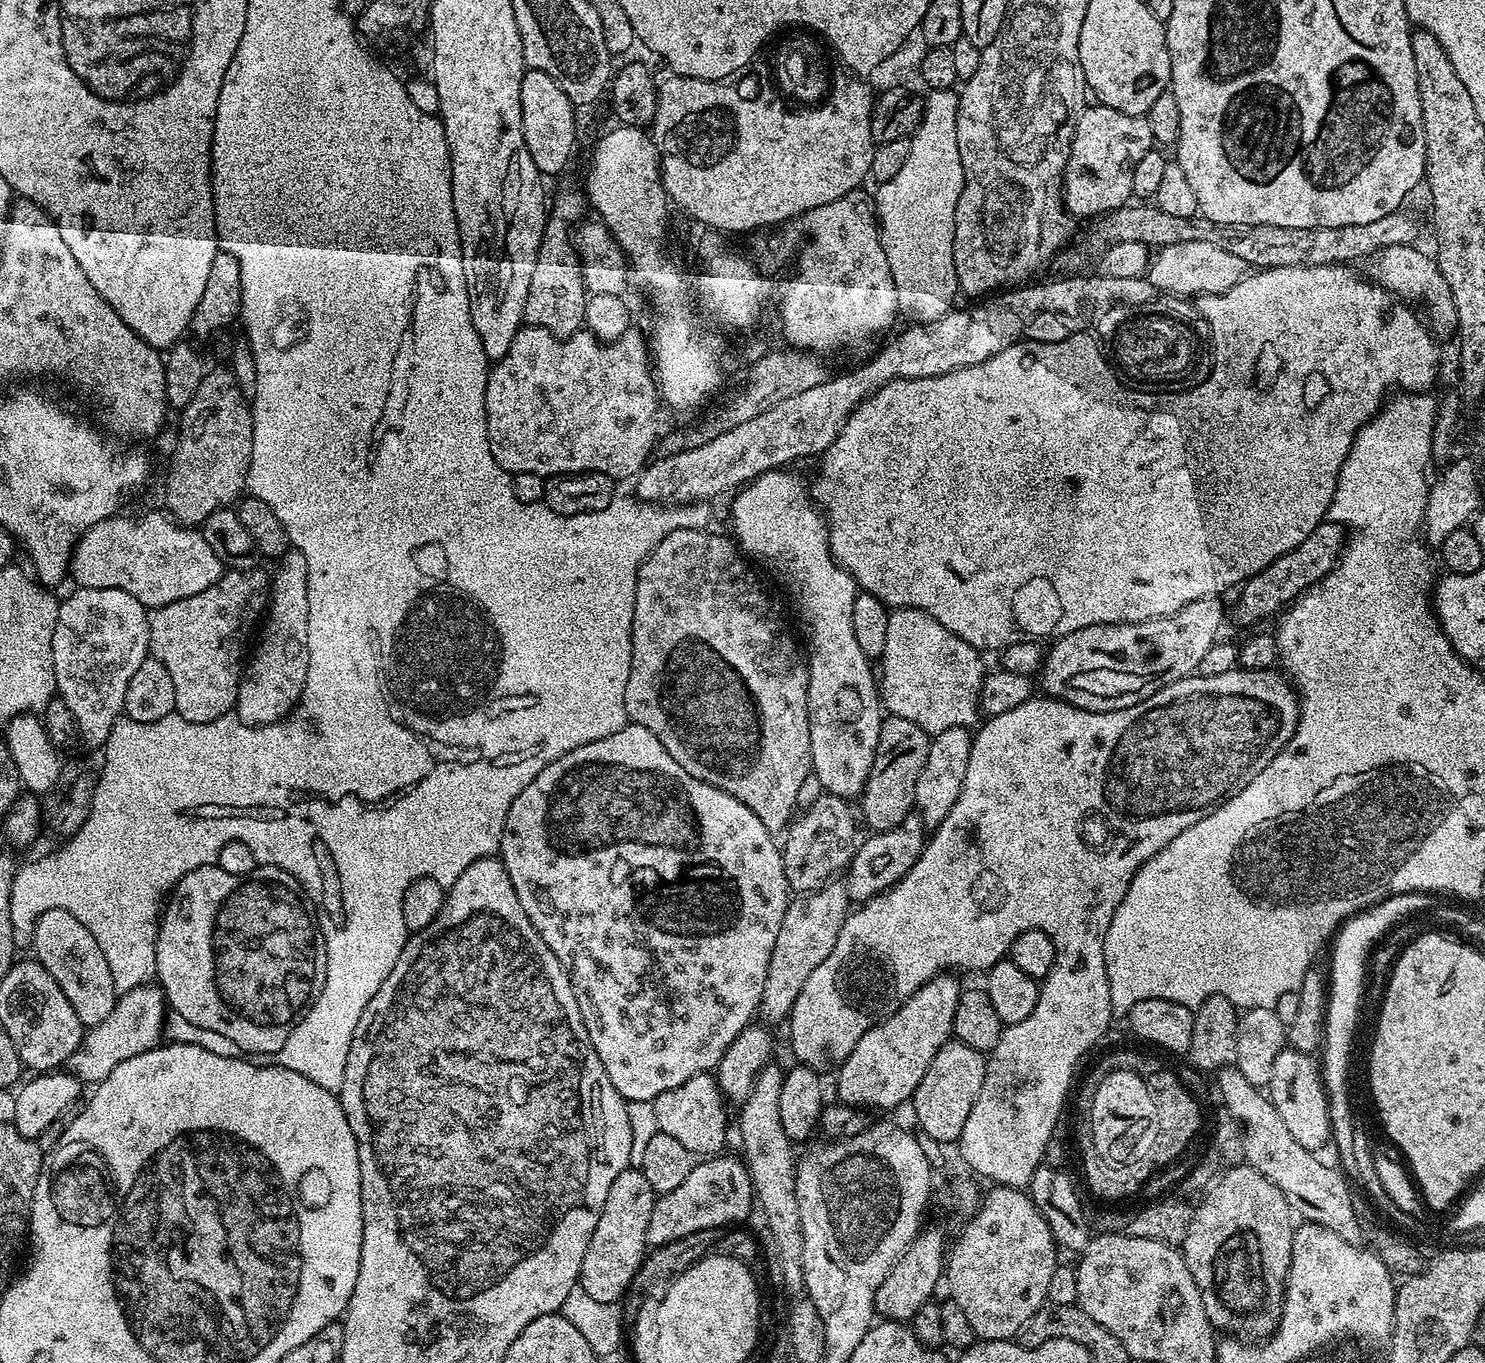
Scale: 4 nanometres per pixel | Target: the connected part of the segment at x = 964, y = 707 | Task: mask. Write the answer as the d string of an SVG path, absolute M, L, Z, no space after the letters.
M913 608L891 609L886 650L878 664L883 707L929 734L951 728L971 729L982 716L980 688L986 675L983 658L981 649L962 642L958 634L950 634L930 614Z

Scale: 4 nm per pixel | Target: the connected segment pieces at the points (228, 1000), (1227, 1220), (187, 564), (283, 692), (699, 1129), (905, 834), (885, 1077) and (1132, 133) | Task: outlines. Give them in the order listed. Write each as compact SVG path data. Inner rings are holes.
M207 864L198 870L190 870L182 879L176 883L176 887L172 889L167 897L166 903L162 908L160 918L160 929L158 930L158 938L156 939L156 974L155 979L158 981L158 987L164 994L167 1007L171 1011L182 1014L182 1018L186 1018L186 1022L194 1022L194 1026L202 1026L205 1030L215 1030L216 1033L222 1034L226 1038L231 1038L234 1046L240 1048L241 1053L251 1054L253 1052L267 1052L275 1054L278 1050L282 1050L282 1042L286 1042L286 1038L292 1033L292 1026L300 1019L302 1013L307 1009L308 1005L315 1000L316 995L322 990L322 986L326 982L326 946L324 945L324 936L320 932L320 921L318 919L317 909L314 907L312 899L304 893L304 888L300 885L300 881L296 877L286 874L286 870L278 870L277 868L269 868L267 866L258 866L250 874L239 876L238 874L226 874L226 870L217 868L215 864Z
M1244 1162L1204 1193L1192 1216L1190 1230L1186 1230L1182 1255L1202 1294L1202 1306L1206 1306L1206 1318L1210 1318L1213 1328L1249 1342L1266 1340L1276 1331L1282 1318L1284 1287L1292 1261L1292 1220L1294 1213L1282 1190Z
M159 511L132 517L117 514L86 530L86 534L72 551L71 579L76 579L75 583L82 588L126 590L126 594L138 598L138 602L142 602L149 610L166 606L170 602L178 602L178 598L190 598L208 589L209 586L214 586L214 582L218 582L218 578L224 576L226 566L220 561L218 554L210 550L203 531L186 524L179 524L168 515L167 511Z
M289 550L279 557L277 564L280 565L276 568L276 576L274 572L270 580L270 611L262 624L264 641L255 645L247 661L244 675L240 677L234 709L236 717L249 728L276 724L296 707L306 686L306 670L310 666L310 598L306 558L302 558L300 552Z
M699 1072L694 1078L682 1082L682 1086L674 1086L674 1090L658 1094L652 1104L659 1131L670 1134L670 1138L678 1138L686 1150L700 1158L711 1158L725 1151L729 1105L715 1075Z
M913 814L903 820L894 830L872 832L859 841L851 864L846 869L846 887L848 899L852 902L863 902L880 896L887 888L895 884L914 866L922 854L926 843L926 825L919 815Z
M941 974L927 980L901 1008L888 1013L874 1027L866 1030L862 1038L858 1038L858 1046L850 1050L850 1054L838 1068L840 1077L836 1080L835 1099L839 1103L873 1110L872 1108L896 1108L899 1104L907 1105L911 1101L918 1082L922 1082L926 1070L930 1070L934 1054L938 1054L940 1047L952 1036L954 1010L958 1010L958 998L962 991L962 984L952 976L955 975Z
M1099 102L1093 105L1093 108L1092 105L1085 107L1078 118L1072 150L1064 168L1064 207L1076 218L1099 217L1125 207L1133 199L1134 166L1154 148L1150 126L1144 116L1131 116Z

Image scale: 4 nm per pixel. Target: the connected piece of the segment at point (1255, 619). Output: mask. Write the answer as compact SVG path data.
M1320 524L1306 538L1306 542L1298 542L1290 554L1282 554L1282 558L1270 562L1266 570L1254 574L1240 585L1235 593L1236 605L1230 608L1231 619L1233 616L1240 624L1256 624L1272 615L1275 617L1312 589L1327 572L1331 572L1340 563L1340 553L1345 547L1346 529L1343 524Z

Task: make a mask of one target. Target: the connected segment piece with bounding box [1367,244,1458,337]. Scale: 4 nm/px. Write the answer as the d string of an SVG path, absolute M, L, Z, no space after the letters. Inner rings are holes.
M1407 244L1406 246L1386 246L1382 250L1378 250L1367 261L1369 272L1367 275L1373 284L1379 284L1401 301L1417 300L1418 303L1424 304L1425 313L1423 312L1423 315L1426 317L1426 323L1437 337L1448 336L1451 332L1453 335L1457 331L1458 321L1456 307L1450 294L1450 286L1446 282L1446 278L1442 278L1435 259L1429 253L1427 256L1418 249L1419 247Z

